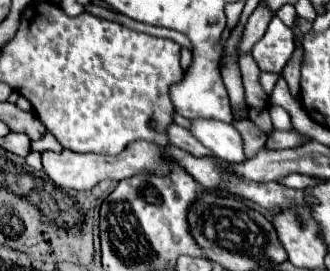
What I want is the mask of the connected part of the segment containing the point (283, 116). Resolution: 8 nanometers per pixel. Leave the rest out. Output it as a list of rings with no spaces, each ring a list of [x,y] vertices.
[[[268,103],[266,109],[268,109],[270,117],[272,117],[272,127],[274,127],[276,131],[294,131],[294,125],[292,125],[290,113],[288,113],[284,107]]]

